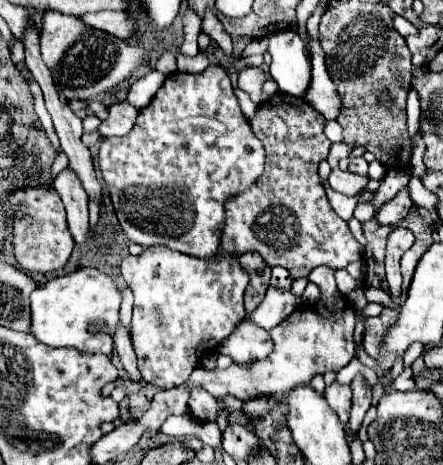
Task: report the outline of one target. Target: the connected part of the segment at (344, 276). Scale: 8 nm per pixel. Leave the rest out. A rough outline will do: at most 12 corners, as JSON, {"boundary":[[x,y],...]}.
{"boundary":[[346,269],[334,271],[338,291],[348,295],[356,287],[356,281]]}

